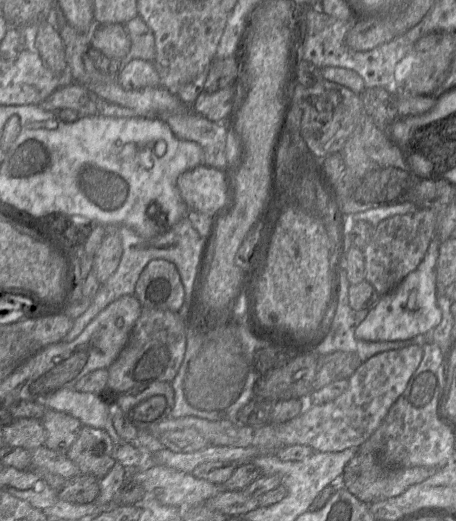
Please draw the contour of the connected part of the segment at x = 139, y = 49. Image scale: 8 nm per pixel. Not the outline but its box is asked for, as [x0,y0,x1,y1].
[124,16,155,62]

